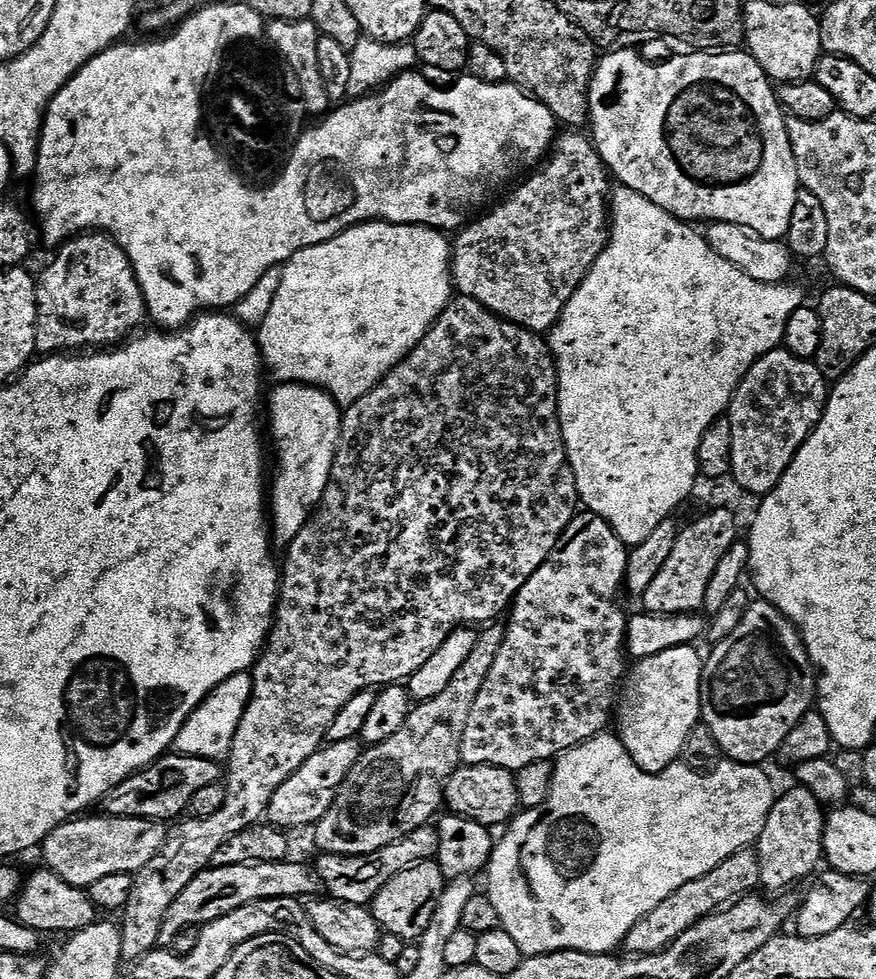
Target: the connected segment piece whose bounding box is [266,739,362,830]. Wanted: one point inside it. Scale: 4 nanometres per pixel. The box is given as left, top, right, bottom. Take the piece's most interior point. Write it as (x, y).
(303, 799)

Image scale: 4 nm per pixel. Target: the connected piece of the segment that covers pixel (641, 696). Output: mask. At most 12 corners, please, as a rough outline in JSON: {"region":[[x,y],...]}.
{"region":[[686,644],[635,661],[618,735],[644,772],[683,757],[704,660]]}

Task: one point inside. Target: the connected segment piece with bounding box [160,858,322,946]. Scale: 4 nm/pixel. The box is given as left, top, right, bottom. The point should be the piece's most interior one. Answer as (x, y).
(219, 889)

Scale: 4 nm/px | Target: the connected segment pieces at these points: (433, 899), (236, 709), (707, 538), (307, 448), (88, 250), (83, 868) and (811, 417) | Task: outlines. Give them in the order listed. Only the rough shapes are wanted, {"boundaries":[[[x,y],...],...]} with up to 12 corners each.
{"boundaries":[[[435,859],[394,874],[370,905],[400,942],[426,934],[446,877]],[[251,671],[186,718],[179,755],[223,761],[252,697]],[[736,516],[684,524],[642,598],[655,616],[701,611]],[[330,393],[270,396],[270,531],[287,546],[326,494],[344,414]],[[85,232],[36,282],[37,353],[112,350],[149,319],[130,258]],[[88,815],[42,845],[47,871],[86,890],[140,872],[158,820]],[[766,354],[726,413],[730,476],[763,498],[818,426],[829,381]]]}

